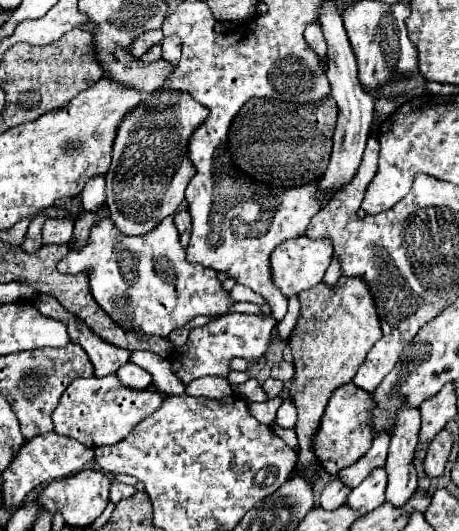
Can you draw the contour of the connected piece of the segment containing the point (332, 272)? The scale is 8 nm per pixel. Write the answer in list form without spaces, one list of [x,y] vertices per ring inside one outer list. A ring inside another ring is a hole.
[[[335,259],[331,261],[331,265],[327,267],[327,271],[325,271],[325,277],[323,277],[323,283],[327,285],[327,287],[335,287],[335,283],[337,283],[337,279],[341,277],[341,271],[339,271],[339,263],[335,263]]]

